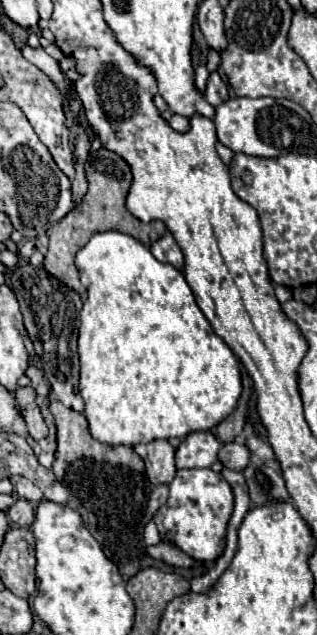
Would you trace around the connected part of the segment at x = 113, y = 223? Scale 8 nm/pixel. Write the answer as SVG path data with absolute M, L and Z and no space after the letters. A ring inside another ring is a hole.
M101 147L85 163L85 173L89 181L89 191L85 193L81 205L75 205L73 211L69 211L57 225L49 229L49 251L45 253L45 269L53 277L57 277L61 283L75 287L77 293L83 293L85 289L79 289L83 285L79 281L79 273L77 273L73 259L75 259L75 253L89 241L93 233L109 231L109 229L119 231L119 233L129 233L145 247L151 247L153 239L159 239L165 235L163 223L141 223L125 209L125 197L131 187L131 169L117 153ZM121 205L123 205L123 213L121 213Z

